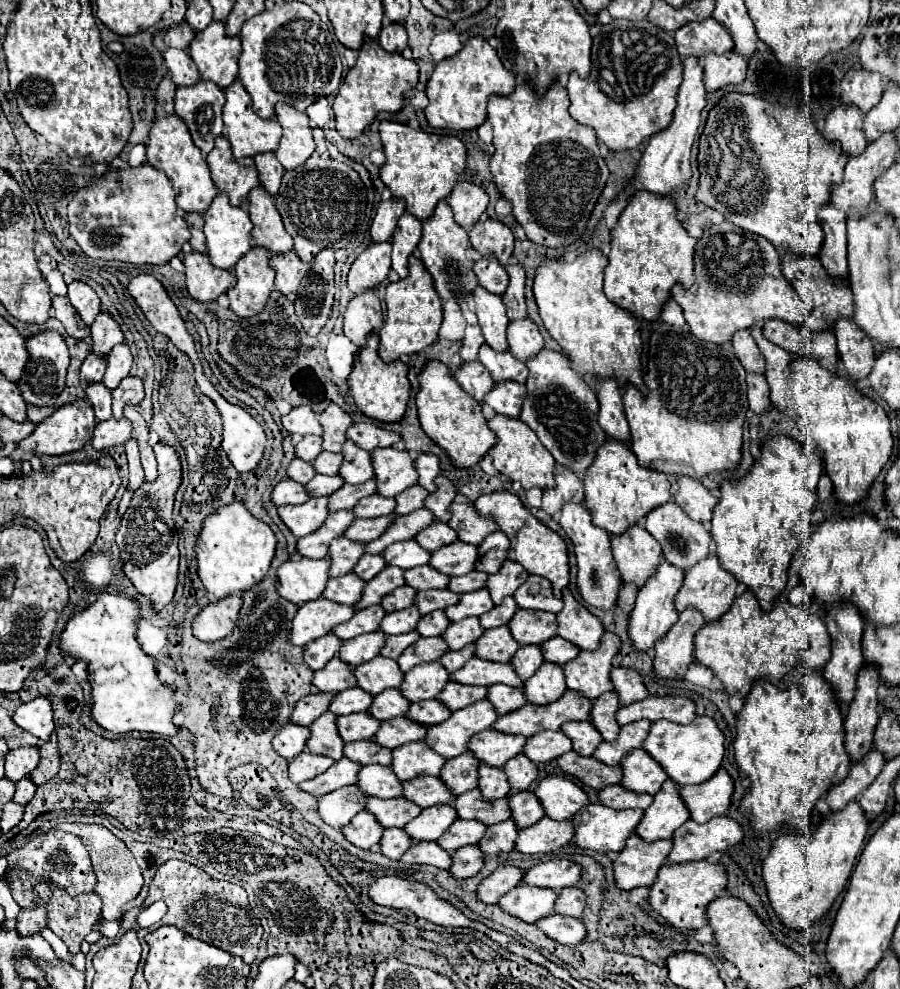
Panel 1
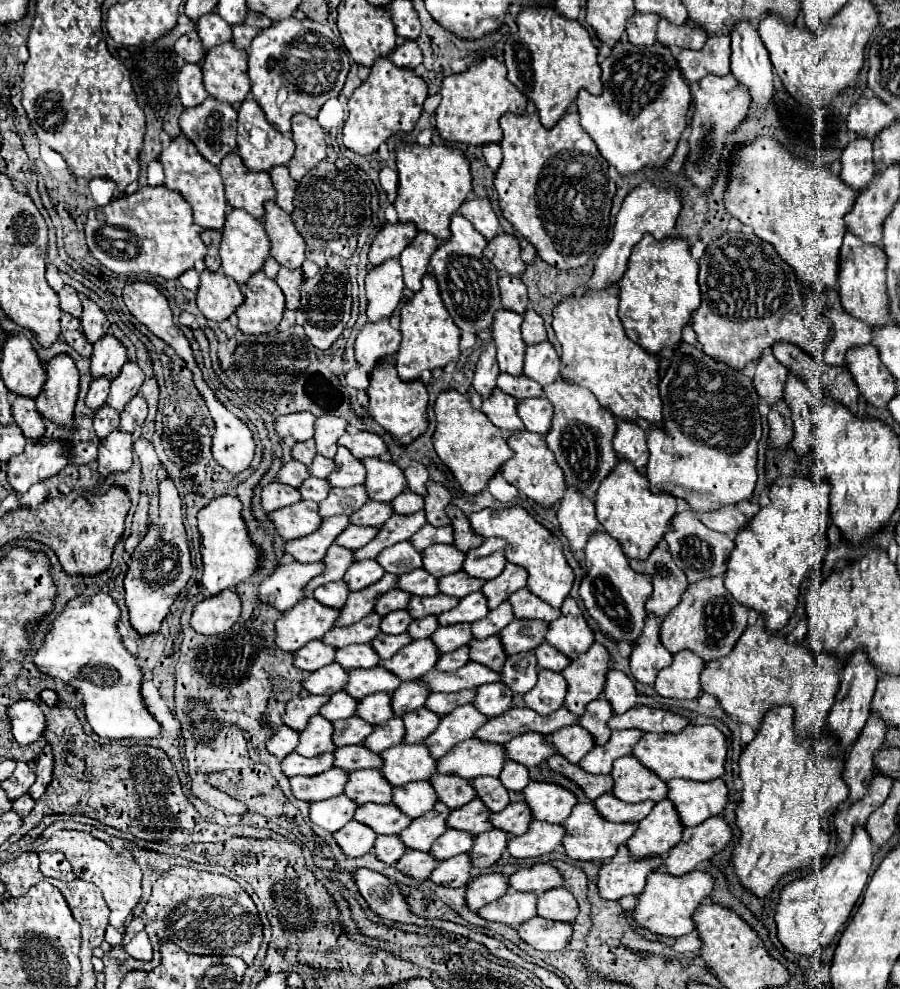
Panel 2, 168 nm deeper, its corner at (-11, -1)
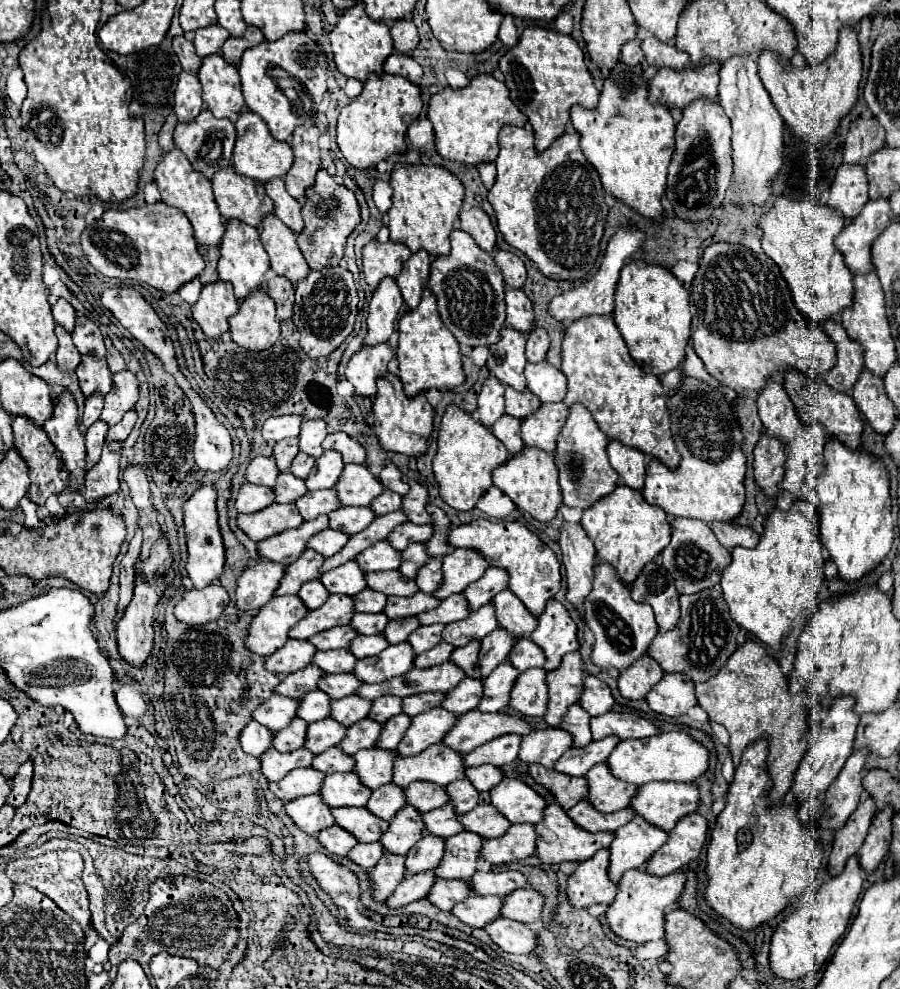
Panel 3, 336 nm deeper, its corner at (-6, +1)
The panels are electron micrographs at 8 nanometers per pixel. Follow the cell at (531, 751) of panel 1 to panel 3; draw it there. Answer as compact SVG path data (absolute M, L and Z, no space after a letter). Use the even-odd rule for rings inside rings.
M513 733L491 739L483 747L477 747L475 751L465 753L463 765L465 767L477 767L483 763L491 763L495 767L501 767L501 765L513 763L519 755L519 745L521 745L521 737L513 735Z

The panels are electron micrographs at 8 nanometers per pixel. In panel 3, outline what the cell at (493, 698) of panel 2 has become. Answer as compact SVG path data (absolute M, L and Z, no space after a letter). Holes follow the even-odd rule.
M465 677L465 679L461 679L461 683L457 687L453 687L449 693L445 693L441 707L455 715L463 715L477 707L477 703L481 701L481 693L483 693L481 681Z

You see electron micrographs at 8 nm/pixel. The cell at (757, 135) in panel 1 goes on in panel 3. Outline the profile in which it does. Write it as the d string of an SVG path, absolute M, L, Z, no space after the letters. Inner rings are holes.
M783 197L775 201L773 209L759 223L763 251L779 265L795 307L819 327L839 317L853 303L853 273L845 267L843 255L835 247L835 235L843 227L845 219L839 211L811 199L789 201Z

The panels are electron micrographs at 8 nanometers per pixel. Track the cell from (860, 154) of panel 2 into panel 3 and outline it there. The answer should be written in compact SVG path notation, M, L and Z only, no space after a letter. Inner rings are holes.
M841 165L831 185L829 205L845 219L855 219L867 203L867 177L861 165Z

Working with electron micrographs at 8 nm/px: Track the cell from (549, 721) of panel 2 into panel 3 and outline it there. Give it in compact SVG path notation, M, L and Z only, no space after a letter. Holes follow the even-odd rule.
M469 711L463 717L459 717L459 723L447 731L443 737L443 743L451 747L457 753L469 753L475 747L507 733L527 735L531 733L531 727L525 719L517 715L505 715L505 713L481 713L481 711Z

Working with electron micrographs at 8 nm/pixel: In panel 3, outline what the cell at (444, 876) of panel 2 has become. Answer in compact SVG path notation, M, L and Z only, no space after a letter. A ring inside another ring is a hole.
M427 871L427 873L419 873L419 875L407 875L403 879L403 883L399 883L399 887L387 897L385 905L389 909L401 909L413 901L419 901L427 895L427 891L431 889L435 881L435 875L433 871Z

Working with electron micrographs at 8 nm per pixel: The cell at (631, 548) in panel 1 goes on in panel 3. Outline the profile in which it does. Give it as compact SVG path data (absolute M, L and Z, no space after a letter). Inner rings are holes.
M651 561L645 565L637 581L631 585L631 599L651 605L661 631L675 629L679 619L679 593L675 581L661 563Z

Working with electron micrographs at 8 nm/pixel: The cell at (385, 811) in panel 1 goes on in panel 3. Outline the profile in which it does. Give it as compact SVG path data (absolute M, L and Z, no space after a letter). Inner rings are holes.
M341 807L333 809L335 825L349 831L359 843L375 843L389 827L387 821L375 817L365 807Z

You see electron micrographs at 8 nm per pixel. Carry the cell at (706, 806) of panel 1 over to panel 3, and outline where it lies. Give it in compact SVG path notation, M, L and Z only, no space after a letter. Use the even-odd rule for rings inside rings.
M645 783L643 787L637 787L637 793L631 797L629 809L635 811L635 815L643 817L647 823L653 823L653 827L659 827L663 831L671 831L675 823L693 811L697 811L699 791L693 783Z

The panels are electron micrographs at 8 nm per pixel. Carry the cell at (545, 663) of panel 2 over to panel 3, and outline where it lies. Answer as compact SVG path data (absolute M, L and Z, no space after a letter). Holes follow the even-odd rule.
M519 639L513 649L509 651L509 663L517 671L527 671L531 667L543 667L545 665L545 655L539 645L531 643L531 639Z

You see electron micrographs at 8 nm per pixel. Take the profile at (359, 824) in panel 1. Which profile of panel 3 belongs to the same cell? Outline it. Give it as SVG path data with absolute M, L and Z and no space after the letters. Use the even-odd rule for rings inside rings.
M335 825L319 831L315 837L327 849L327 853L337 855L337 857L345 857L349 853L349 849L357 845L357 841L355 841L355 837L351 837L351 833L343 831L341 827L335 827Z

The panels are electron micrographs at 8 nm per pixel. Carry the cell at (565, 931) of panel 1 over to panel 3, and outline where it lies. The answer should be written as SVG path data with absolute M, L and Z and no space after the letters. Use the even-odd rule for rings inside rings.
M495 919L491 923L487 923L483 927L487 931L487 935L491 937L491 941L503 949L505 953L515 953L515 955L521 955L521 953L531 953L535 951L535 933L523 925L523 923L517 923L517 921L511 921L511 919Z

